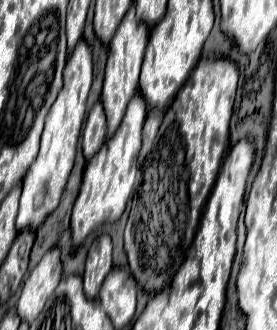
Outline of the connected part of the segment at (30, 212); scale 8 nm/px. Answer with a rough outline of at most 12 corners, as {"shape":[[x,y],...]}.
{"shape":[[82,40],[22,182],[18,232],[60,204],[94,74]]}

